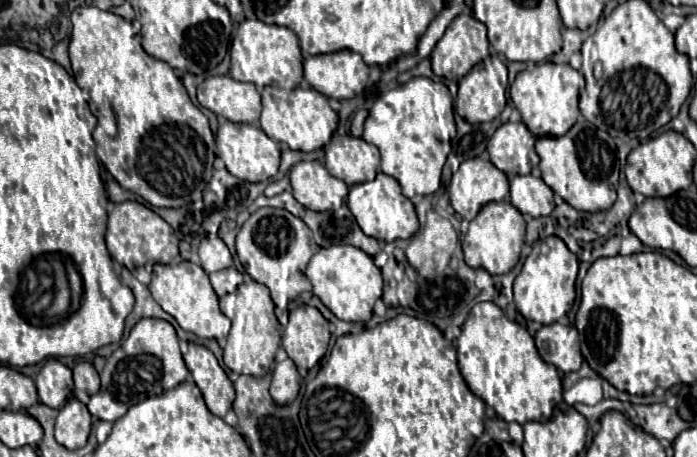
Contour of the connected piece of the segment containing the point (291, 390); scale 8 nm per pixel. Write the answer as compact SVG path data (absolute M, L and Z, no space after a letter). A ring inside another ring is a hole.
M287 358L285 362L279 362L273 370L271 378L271 396L277 400L277 404L289 404L297 398L299 394L299 374L295 364Z

